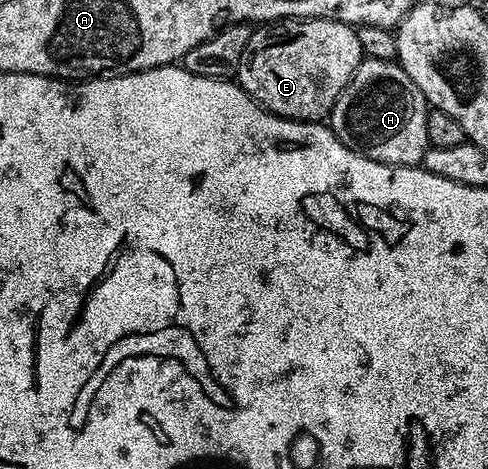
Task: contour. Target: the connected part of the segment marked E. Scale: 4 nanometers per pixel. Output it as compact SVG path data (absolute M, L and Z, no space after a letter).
M325 17L289 19L253 28L234 77L268 112L294 121L320 123L331 114L338 95L353 81L354 71L365 56L360 34L353 26Z

